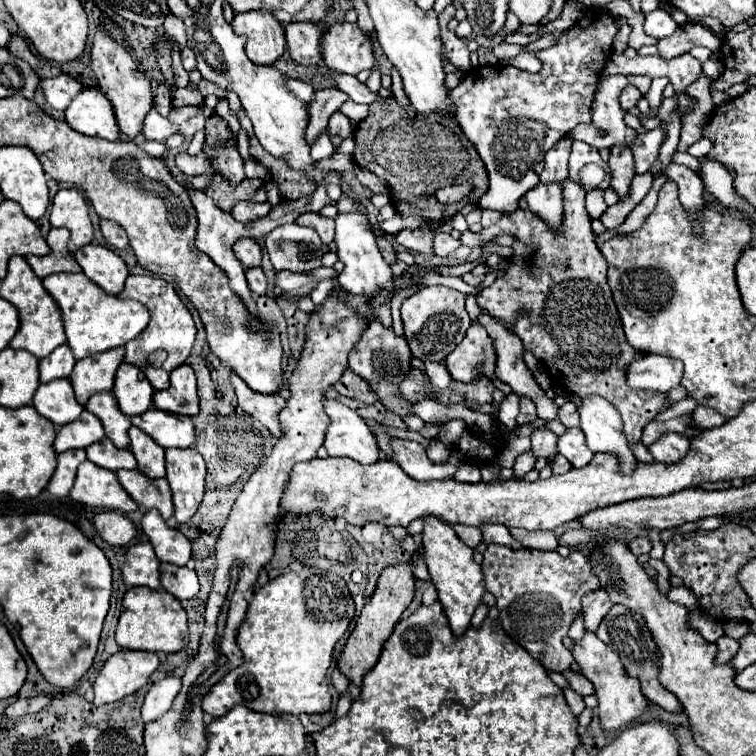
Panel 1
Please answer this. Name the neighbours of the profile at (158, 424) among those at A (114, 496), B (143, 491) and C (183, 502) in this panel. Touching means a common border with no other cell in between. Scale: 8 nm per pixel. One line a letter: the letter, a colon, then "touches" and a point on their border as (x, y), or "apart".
A: apart
B: apart
C: touches (179, 447)

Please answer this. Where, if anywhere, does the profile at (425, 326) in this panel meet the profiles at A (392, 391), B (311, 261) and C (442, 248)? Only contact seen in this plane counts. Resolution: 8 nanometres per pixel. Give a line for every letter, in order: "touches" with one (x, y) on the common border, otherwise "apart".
A: touches (407, 345)
B: apart
C: apart

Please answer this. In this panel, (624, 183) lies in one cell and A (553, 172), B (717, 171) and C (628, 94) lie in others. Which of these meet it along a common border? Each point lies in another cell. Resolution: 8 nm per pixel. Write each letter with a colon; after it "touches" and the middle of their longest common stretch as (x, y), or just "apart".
A: apart
B: apart
C: apart

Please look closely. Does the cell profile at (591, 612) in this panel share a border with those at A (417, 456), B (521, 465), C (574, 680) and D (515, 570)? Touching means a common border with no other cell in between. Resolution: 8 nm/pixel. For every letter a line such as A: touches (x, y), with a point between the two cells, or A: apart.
A: apart
B: apart
C: apart
D: touches (586, 595)

